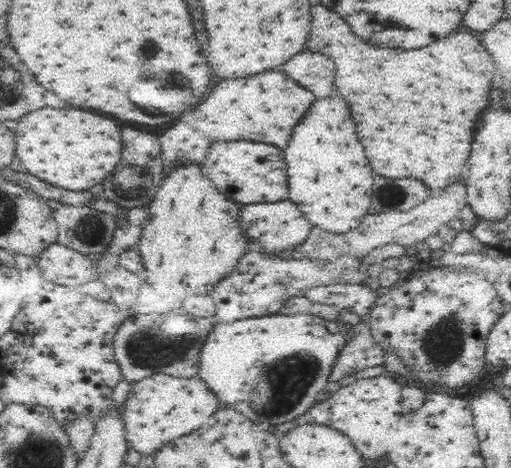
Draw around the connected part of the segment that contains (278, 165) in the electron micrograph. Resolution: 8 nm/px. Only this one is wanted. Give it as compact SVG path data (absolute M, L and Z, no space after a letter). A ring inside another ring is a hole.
M220 141L211 145L201 166L202 173L223 196L245 205L287 200L287 165L275 145L265 145L263 141Z

